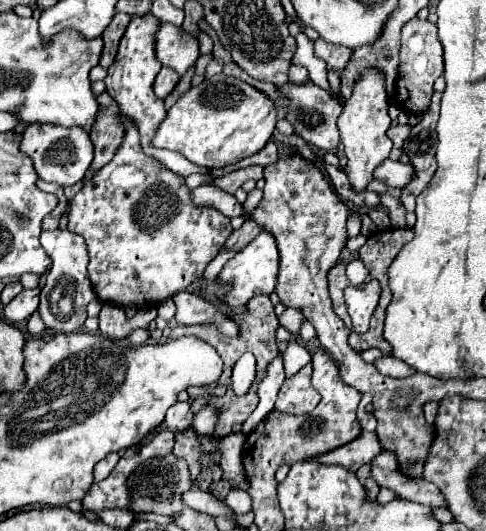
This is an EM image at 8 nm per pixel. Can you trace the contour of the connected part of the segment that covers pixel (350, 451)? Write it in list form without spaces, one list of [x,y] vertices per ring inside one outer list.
[[[361,432],[357,436],[357,440],[331,450],[323,456],[317,456],[317,460],[321,464],[339,464],[351,472],[357,472],[363,464],[371,462],[373,456],[377,456],[381,452],[381,442],[377,442],[377,432]]]

